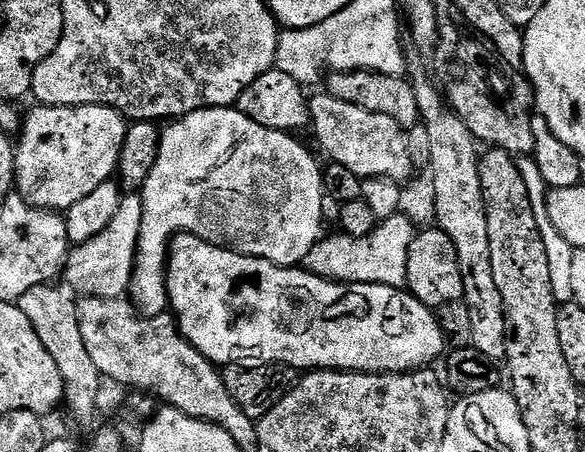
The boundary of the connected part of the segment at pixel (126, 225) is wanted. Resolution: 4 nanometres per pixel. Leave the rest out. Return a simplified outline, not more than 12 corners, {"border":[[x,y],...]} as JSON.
{"border":[[141,194],[123,196],[107,229],[66,260],[75,294],[123,298],[143,223]]}

